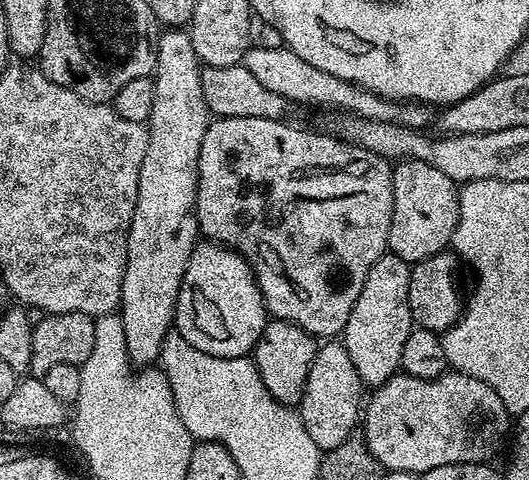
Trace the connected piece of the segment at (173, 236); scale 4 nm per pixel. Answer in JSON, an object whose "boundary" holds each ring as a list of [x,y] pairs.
{"boundary":[[[174,26],[159,35],[158,65],[152,73],[156,99],[152,102],[152,114],[148,121],[150,141],[148,154],[144,154],[144,162],[140,166],[136,210],[132,214],[132,226],[128,230],[120,305],[128,358],[134,366],[150,366],[161,357],[164,338],[174,328],[174,311],[178,305],[180,286],[184,282],[184,270],[188,270],[188,258],[192,258],[192,250],[200,236],[196,210],[200,142],[204,142],[206,127],[212,119],[211,110],[204,102],[204,86],[200,86],[202,69],[196,50],[192,50],[189,31]]]}

